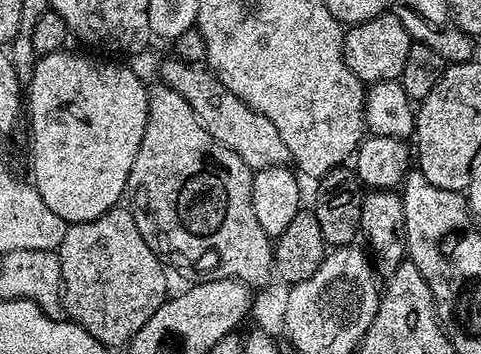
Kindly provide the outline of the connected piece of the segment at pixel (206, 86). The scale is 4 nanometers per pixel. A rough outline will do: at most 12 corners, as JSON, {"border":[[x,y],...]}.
{"border":[[178,59],[158,80],[252,171],[291,161],[277,127],[210,69]]}

